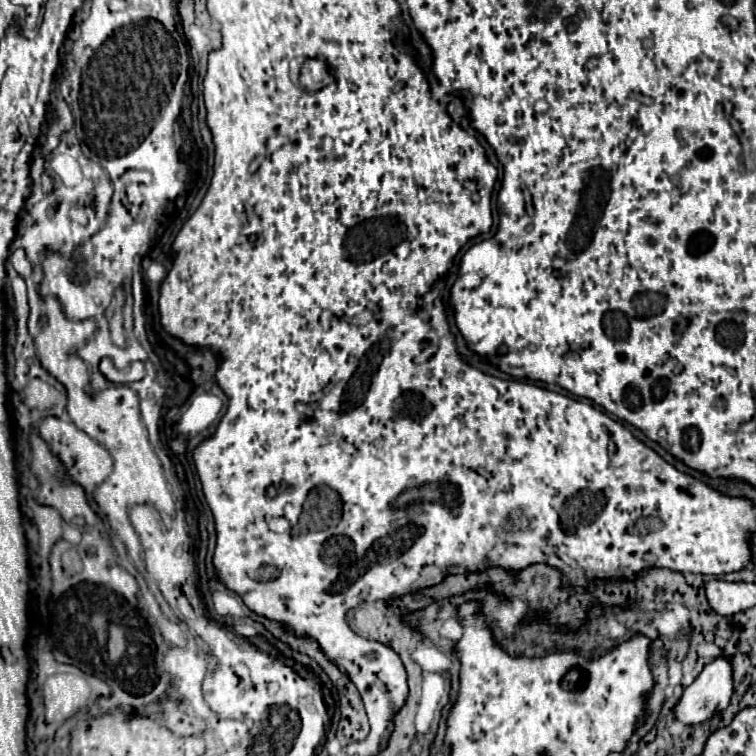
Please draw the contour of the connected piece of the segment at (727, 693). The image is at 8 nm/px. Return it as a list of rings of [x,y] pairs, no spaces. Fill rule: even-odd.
[[[717,658],[707,664],[675,706],[675,718],[687,726],[709,720],[715,712],[729,706],[733,694],[733,670],[729,660]]]

